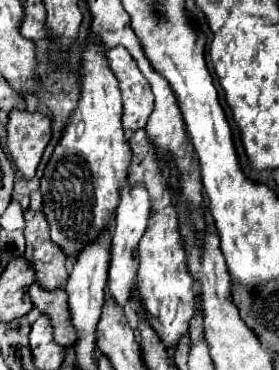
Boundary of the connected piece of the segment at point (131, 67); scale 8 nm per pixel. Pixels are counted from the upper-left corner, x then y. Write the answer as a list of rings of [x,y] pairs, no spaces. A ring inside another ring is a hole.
[[[114,47],[106,51],[106,57],[110,61],[110,69],[114,71],[120,83],[122,103],[124,103],[124,117],[122,117],[124,129],[128,133],[134,133],[136,129],[146,127],[146,121],[152,113],[154,101],[150,85],[146,83],[138,65],[124,47]]]

